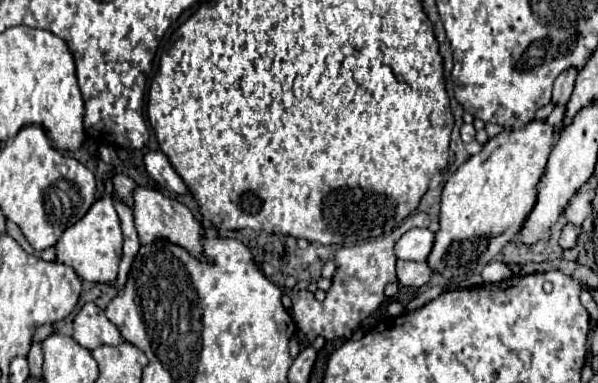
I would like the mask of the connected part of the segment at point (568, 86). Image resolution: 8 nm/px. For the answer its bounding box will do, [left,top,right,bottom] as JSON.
[553,67,579,105]

